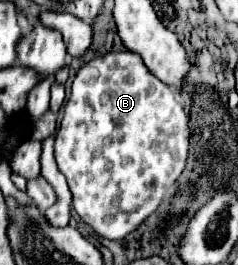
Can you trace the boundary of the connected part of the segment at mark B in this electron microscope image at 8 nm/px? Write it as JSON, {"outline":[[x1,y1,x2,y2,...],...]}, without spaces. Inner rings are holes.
{"outline":[[132,51,106,53,88,61,72,83,72,95,64,107,64,117,56,133,54,155,64,173,74,209,100,237,122,239,132,233,162,203,164,195,178,181,188,157,190,127,174,89,162,83]]}

